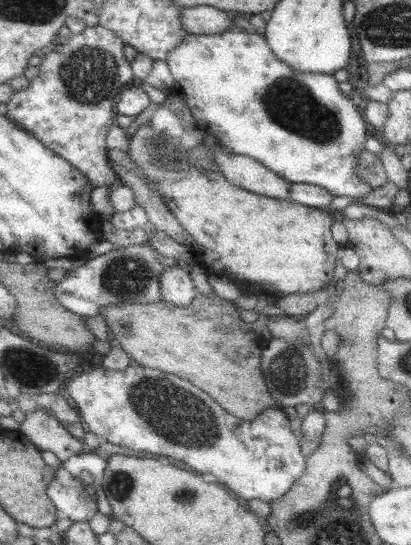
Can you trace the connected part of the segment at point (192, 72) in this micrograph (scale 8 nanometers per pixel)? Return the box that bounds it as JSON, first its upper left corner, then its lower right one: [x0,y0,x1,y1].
[169,24,373,198]

